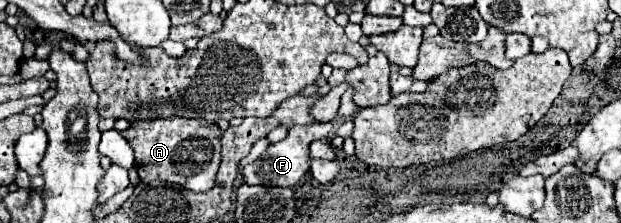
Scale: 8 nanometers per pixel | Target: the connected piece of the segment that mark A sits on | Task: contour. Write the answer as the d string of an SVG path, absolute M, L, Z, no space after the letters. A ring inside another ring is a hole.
M158 118L146 122L134 122L122 132L134 150L134 166L144 184L162 180L178 184L192 192L206 192L214 186L220 166L220 136L222 130L216 124L200 124L192 118Z

